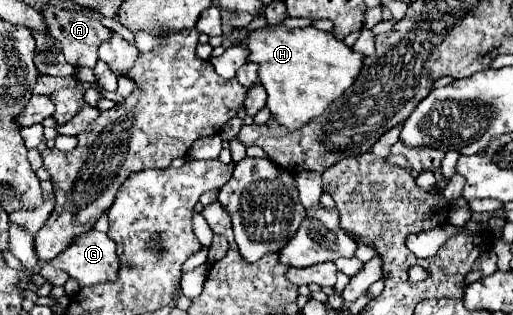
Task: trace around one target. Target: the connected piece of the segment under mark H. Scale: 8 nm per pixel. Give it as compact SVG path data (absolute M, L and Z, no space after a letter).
M284 25L264 27L252 31L248 37L248 61L260 65L260 83L264 85L268 99L266 109L288 131L298 131L310 119L320 117L334 99L340 99L344 91L358 79L364 63L364 55L352 47L334 39L332 33L316 27L286 29Z

